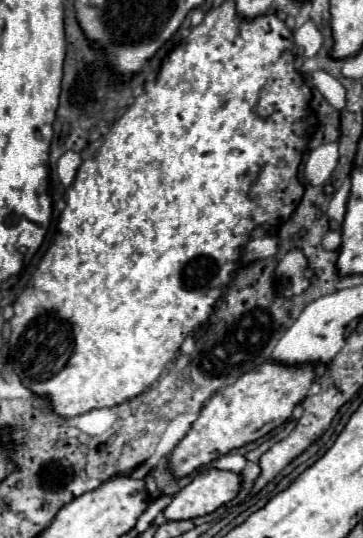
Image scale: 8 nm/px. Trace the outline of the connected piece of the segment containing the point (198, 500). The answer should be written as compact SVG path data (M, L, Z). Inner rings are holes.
M205 469L197 473L195 479L177 493L177 497L163 511L163 515L169 521L209 515L221 505L235 499L239 489L241 477L237 473L221 469Z

